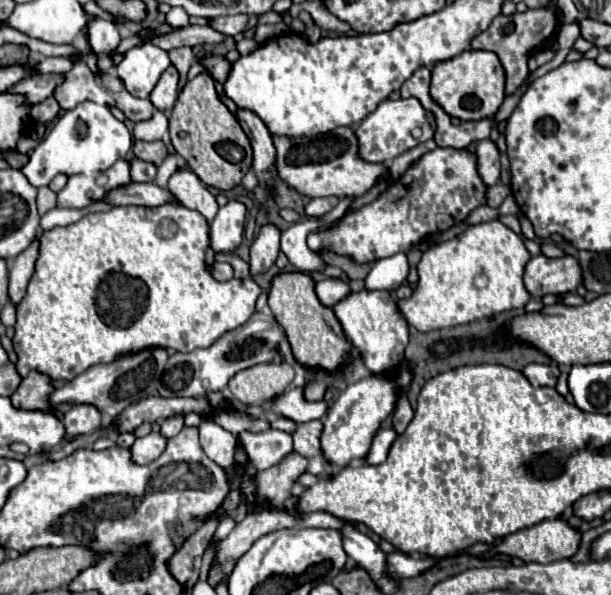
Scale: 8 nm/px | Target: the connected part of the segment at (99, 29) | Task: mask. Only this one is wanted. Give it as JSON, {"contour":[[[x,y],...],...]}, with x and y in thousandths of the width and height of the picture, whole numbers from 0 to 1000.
{"contour":[[[154,30],[147,34],[147,44],[144,44],[144,57],[147,57],[147,74],[151,74],[151,84],[160,91],[160,94],[177,94],[183,91],[193,74],[196,74],[196,54],[193,54],[193,44],[177,37],[177,34],[167,34],[167,30]]]}

